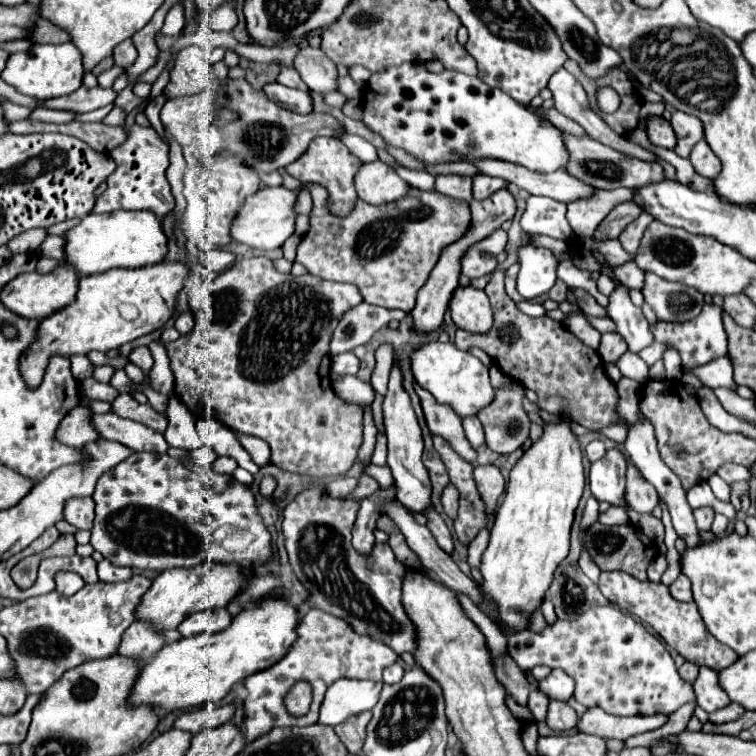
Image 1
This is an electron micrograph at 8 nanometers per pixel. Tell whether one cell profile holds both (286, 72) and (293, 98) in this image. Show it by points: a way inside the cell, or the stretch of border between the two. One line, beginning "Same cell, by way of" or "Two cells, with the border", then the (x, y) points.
Two cells, with the border (276, 82), (280, 83), (281, 85), (284, 85), (285, 87), (292, 87), (306, 92), (309, 91)

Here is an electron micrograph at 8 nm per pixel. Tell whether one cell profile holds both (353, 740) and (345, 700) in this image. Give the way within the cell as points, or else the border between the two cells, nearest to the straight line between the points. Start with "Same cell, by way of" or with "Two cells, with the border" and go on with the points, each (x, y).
Two cells, with the border (333, 728), (335, 727), (335, 725), (343, 723), (343, 721), (348, 721), (352, 716), (357, 716), (359, 713), (370, 710)

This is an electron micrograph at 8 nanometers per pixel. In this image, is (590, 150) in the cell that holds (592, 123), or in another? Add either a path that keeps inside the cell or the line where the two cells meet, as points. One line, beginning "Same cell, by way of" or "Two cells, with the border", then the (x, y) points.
Two cells, with the border (587, 135), (591, 136), (595, 141), (603, 143), (603, 145), (616, 149), (619, 153), (624, 153), (629, 157), (635, 157), (635, 159), (644, 161)

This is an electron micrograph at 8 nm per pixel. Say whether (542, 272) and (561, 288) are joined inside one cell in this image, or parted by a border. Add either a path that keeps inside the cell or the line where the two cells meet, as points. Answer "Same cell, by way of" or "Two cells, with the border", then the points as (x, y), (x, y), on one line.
Two cells, with the border (534, 301), (537, 297), (540, 297), (541, 295), (548, 293), (555, 286), (555, 283), (558, 281), (558, 279)

